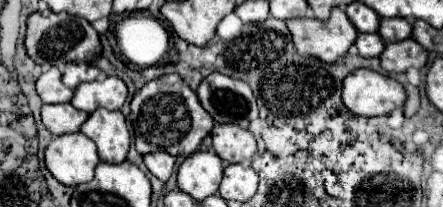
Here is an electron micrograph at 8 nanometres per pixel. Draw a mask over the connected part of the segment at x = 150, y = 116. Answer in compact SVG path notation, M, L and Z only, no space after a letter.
M166 74L144 84L132 98L130 116L134 128L134 146L138 154L144 156L146 168L162 182L166 182L174 170L174 156L194 154L214 126L212 116L208 116L196 92L190 90L190 86L180 78L180 74Z

